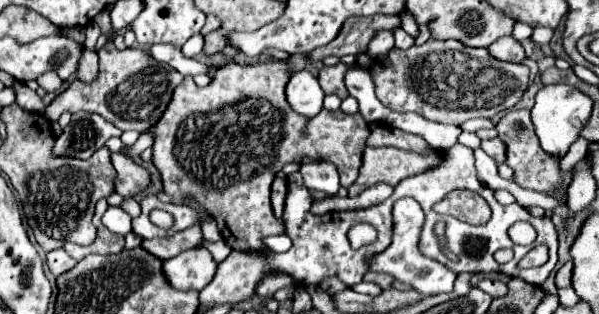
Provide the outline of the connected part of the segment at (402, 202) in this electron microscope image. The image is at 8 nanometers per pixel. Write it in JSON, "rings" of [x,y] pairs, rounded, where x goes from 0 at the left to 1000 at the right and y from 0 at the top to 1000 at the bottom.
{"rings":[[[684,627],[664,634],[658,646],[658,761],[654,761],[654,780],[638,806],[621,812],[621,825],[611,825],[614,863],[648,869],[658,889],[691,914],[694,927],[701,927],[708,939],[751,933],[758,920],[761,869],[755,857],[745,857],[738,838],[708,818],[698,799],[698,736],[705,729],[705,710],[708,710],[708,685],[705,685],[705,666],[698,659],[698,646],[691,634],[684,634]]]}

